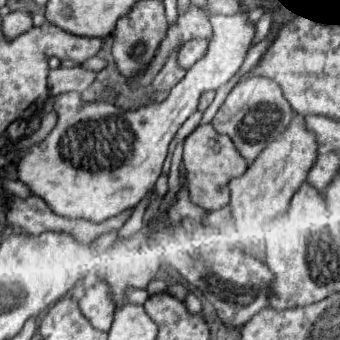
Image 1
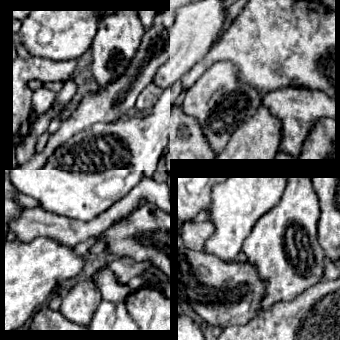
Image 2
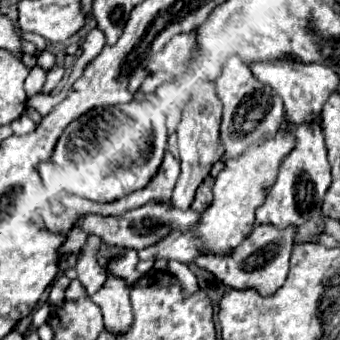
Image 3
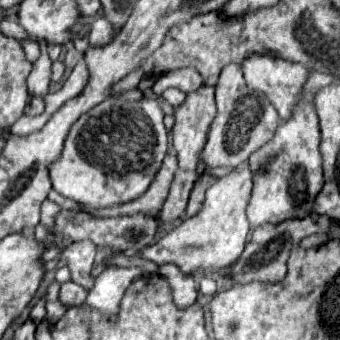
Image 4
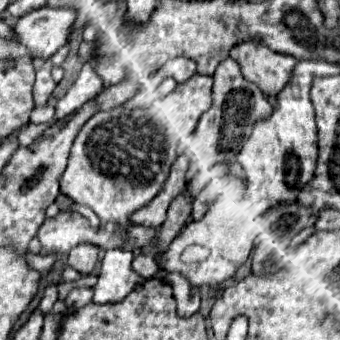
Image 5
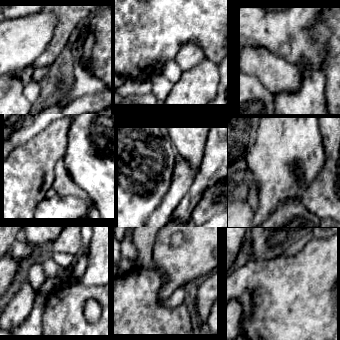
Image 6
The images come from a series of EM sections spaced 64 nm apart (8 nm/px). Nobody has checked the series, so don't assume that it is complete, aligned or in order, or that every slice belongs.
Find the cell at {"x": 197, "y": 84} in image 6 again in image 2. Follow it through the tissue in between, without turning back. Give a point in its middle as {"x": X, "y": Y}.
{"x": 178, "y": 145}

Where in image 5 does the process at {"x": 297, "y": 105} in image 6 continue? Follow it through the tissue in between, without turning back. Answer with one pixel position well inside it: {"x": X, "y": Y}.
{"x": 281, "y": 156}

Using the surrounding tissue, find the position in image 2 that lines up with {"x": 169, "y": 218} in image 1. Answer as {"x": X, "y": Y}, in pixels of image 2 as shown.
{"x": 158, "y": 211}

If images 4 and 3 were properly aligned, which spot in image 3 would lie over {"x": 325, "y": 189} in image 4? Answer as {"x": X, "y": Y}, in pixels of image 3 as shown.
{"x": 330, "y": 184}

